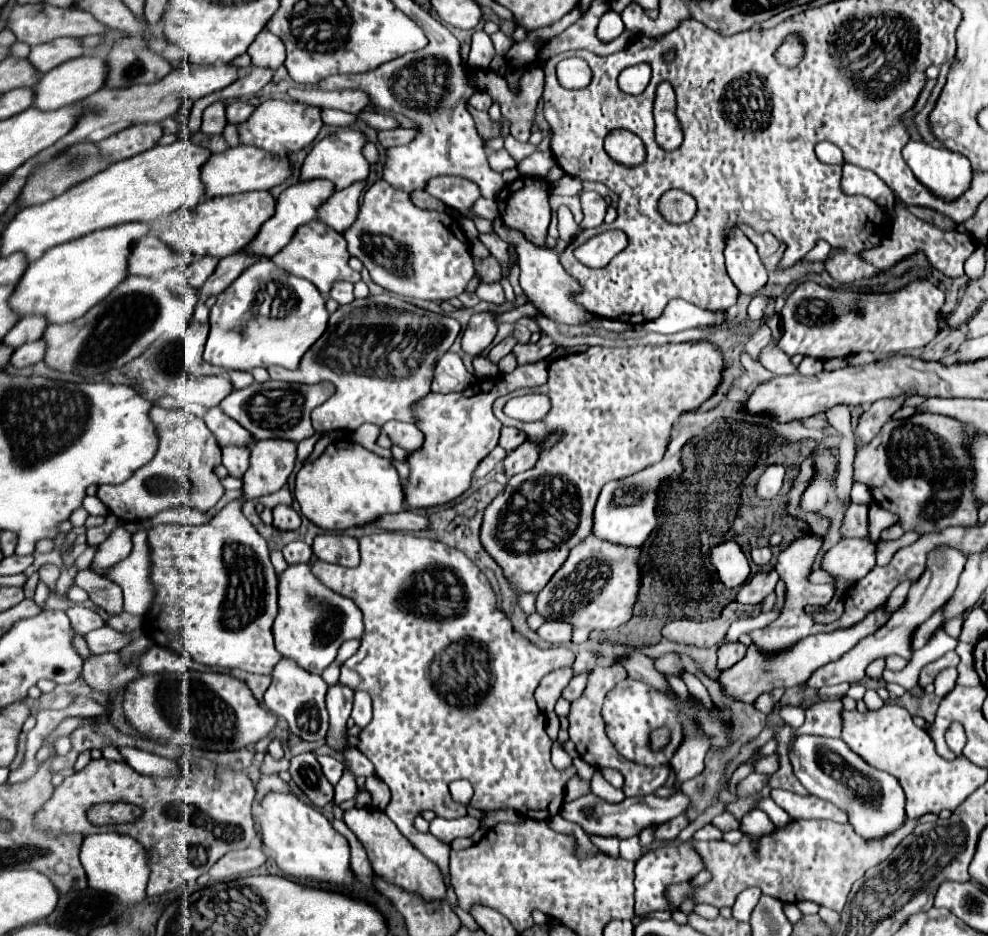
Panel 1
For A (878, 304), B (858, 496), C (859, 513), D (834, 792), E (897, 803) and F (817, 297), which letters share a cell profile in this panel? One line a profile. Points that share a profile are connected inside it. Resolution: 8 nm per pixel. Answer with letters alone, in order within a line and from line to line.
A F
B
C
D E

